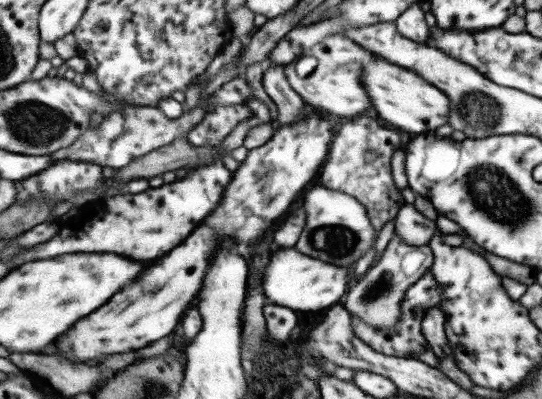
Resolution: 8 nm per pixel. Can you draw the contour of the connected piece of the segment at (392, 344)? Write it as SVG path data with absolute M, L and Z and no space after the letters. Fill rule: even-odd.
M427 267L425 275L417 279L417 281L411 284L409 289L405 291L400 302L401 317L394 326L382 326L382 328L375 329L356 314L352 314L356 337L364 340L375 352L385 354L385 356L407 358L411 357L409 356L409 352L411 352L411 354L417 354L417 352L429 350L428 344L425 342L425 339L423 339L421 331L419 331L419 324L421 324L421 318L427 308L434 306L440 310L440 292L442 290L443 289L433 281L431 270Z

